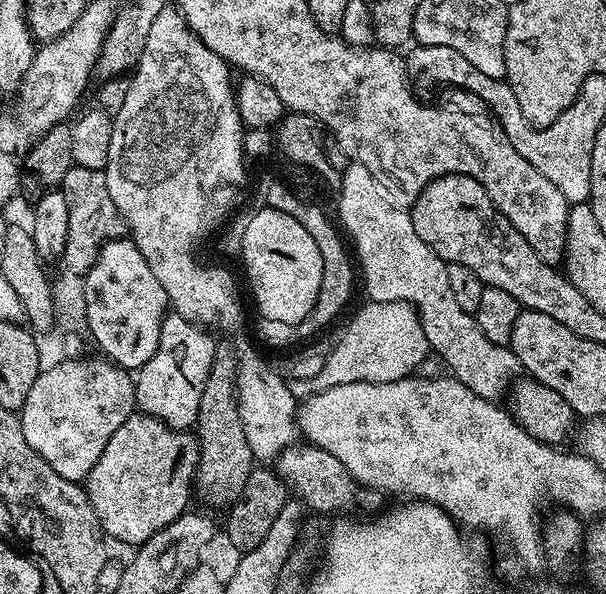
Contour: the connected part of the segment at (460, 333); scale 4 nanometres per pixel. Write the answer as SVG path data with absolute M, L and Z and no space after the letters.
M353 163L347 166L342 173L342 190L338 193L337 220L348 237L350 232L349 240L360 266L360 277L366 280L367 298L413 305L431 350L436 357L438 353L452 376L484 400L501 402L501 397L505 398L511 392L516 378L523 372L522 364L510 348L492 343L488 335L480 331L475 314L460 311L448 284L447 262L416 235L409 212L398 208L382 192L368 167Z

